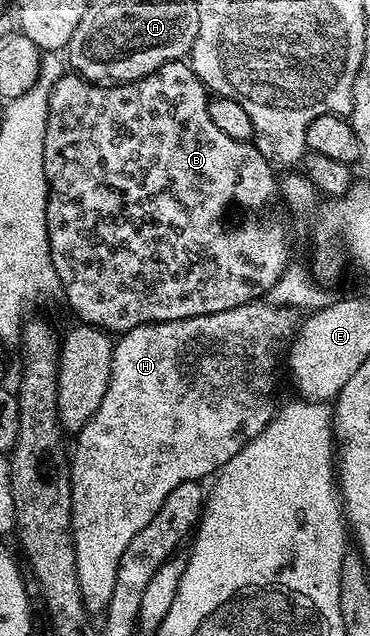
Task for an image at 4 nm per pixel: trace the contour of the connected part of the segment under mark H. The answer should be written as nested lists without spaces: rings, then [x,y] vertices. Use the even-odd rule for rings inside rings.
[[[267,301],[247,303],[241,307],[235,307],[222,313],[213,315],[199,315],[180,321],[169,323],[144,323],[123,332],[115,340],[112,349],[112,368],[110,369],[110,381],[106,385],[106,397],[102,397],[102,405],[94,417],[75,436],[76,448],[70,451],[70,470],[72,472],[72,544],[76,554],[76,572],[78,573],[78,585],[82,593],[84,608],[89,613],[107,612],[108,602],[114,593],[114,581],[118,577],[118,569],[122,561],[122,553],[126,553],[126,534],[124,535],[124,519],[132,515],[135,507],[148,507],[144,511],[145,520],[152,519],[158,509],[162,509],[162,501],[170,497],[178,485],[186,481],[204,481],[215,476],[220,468],[239,453],[249,436],[257,435],[264,426],[271,421],[272,416],[278,410],[276,403],[276,358],[283,356],[286,344],[298,330],[297,312],[291,307],[272,307]],[[104,467],[108,470],[108,499],[104,499]]]

